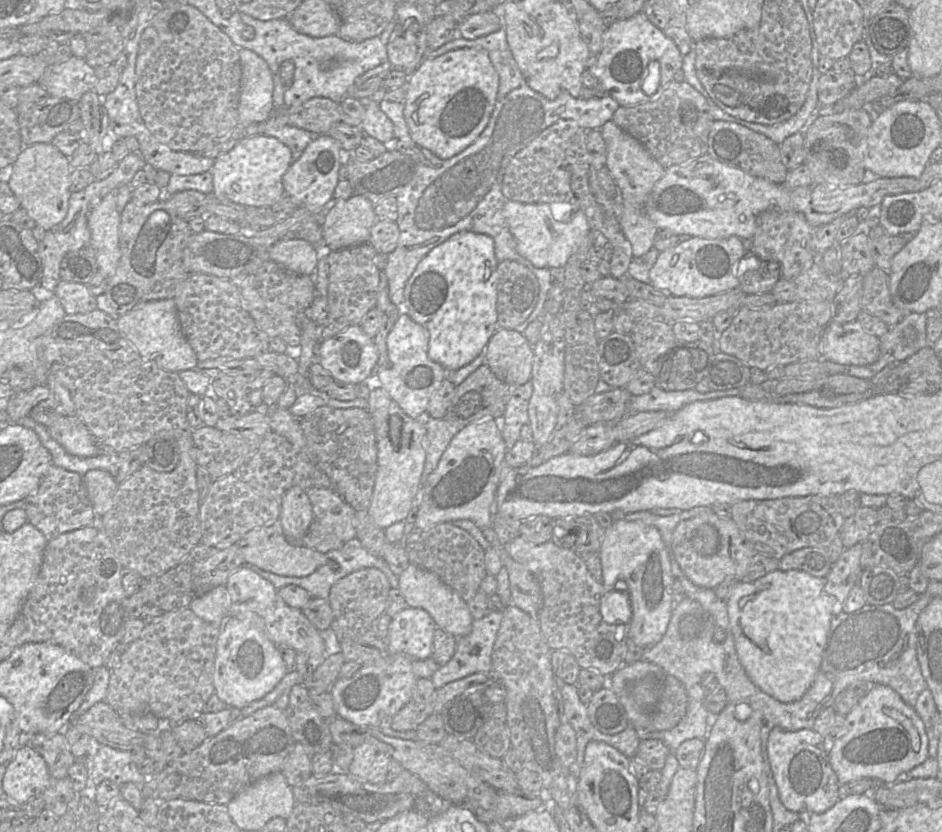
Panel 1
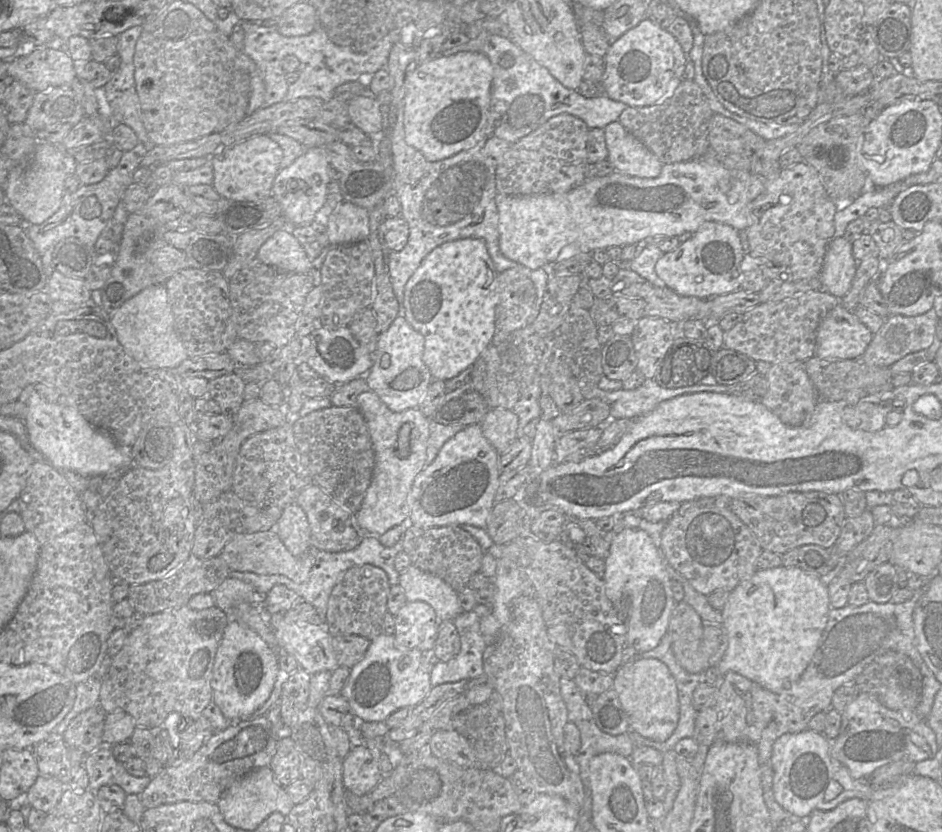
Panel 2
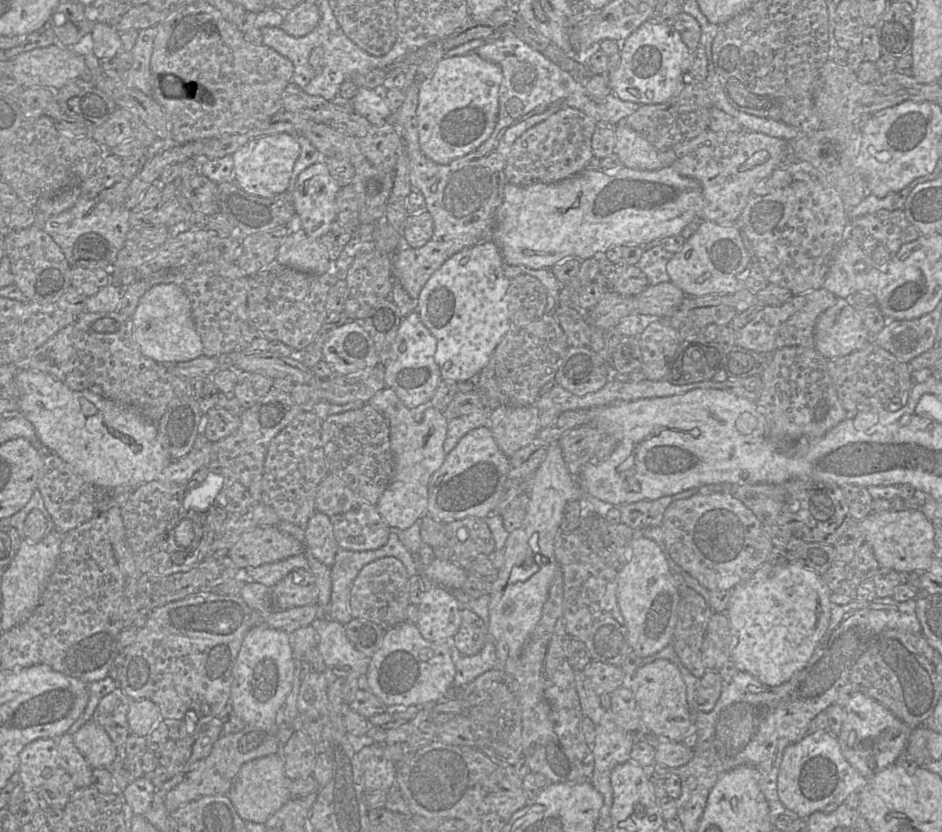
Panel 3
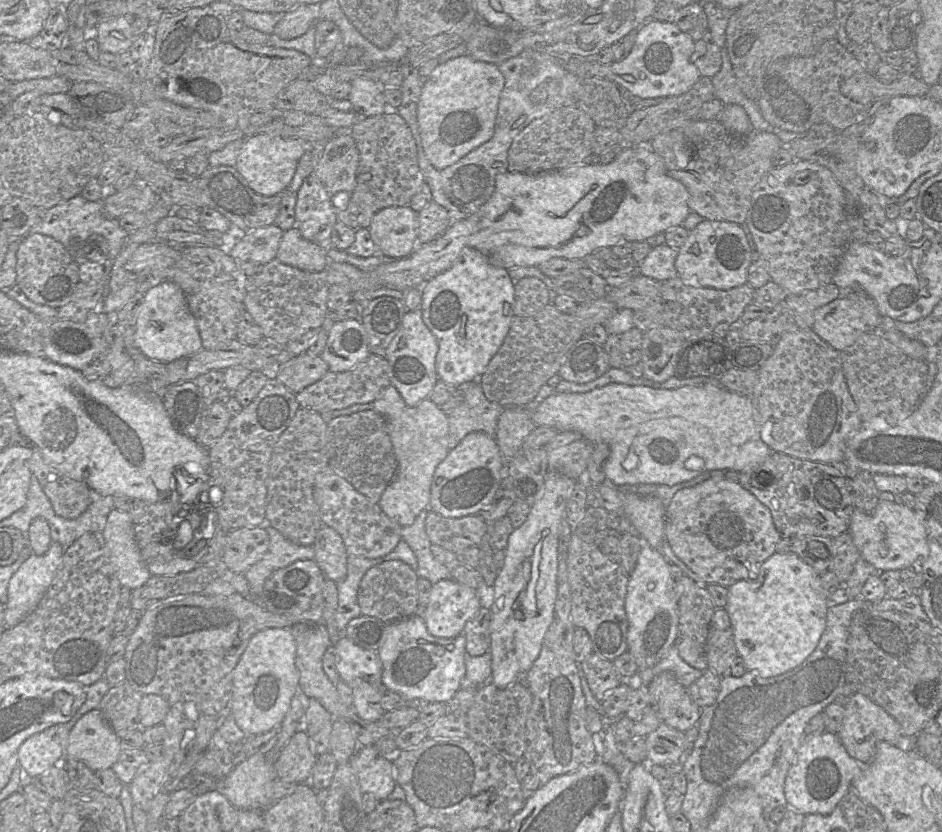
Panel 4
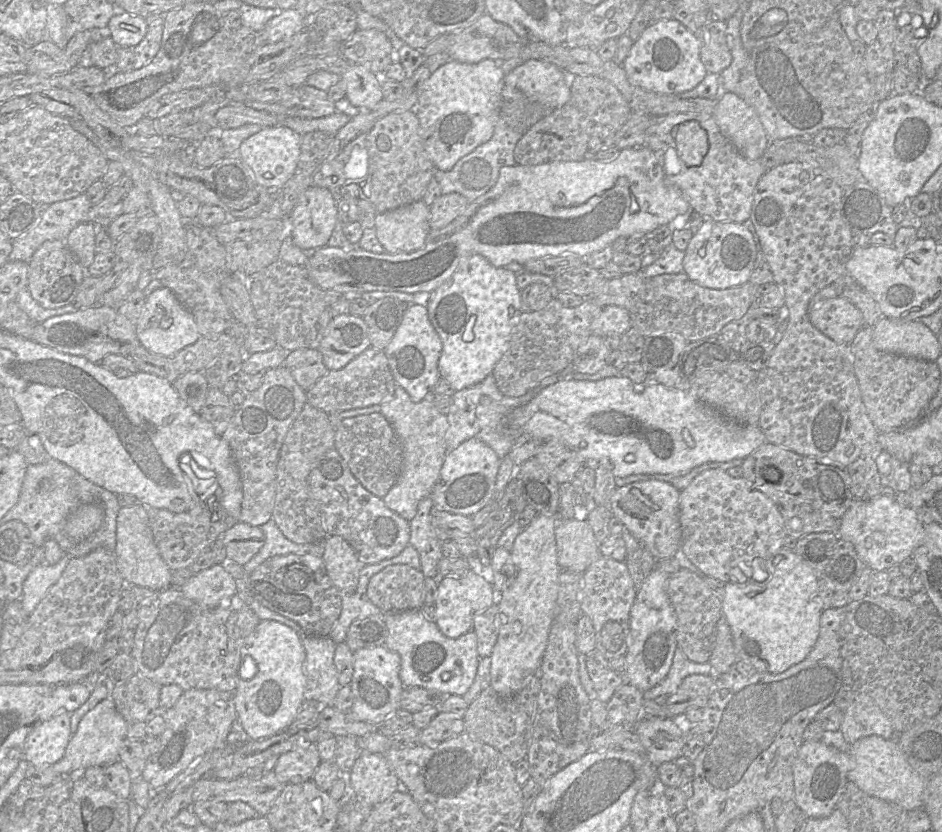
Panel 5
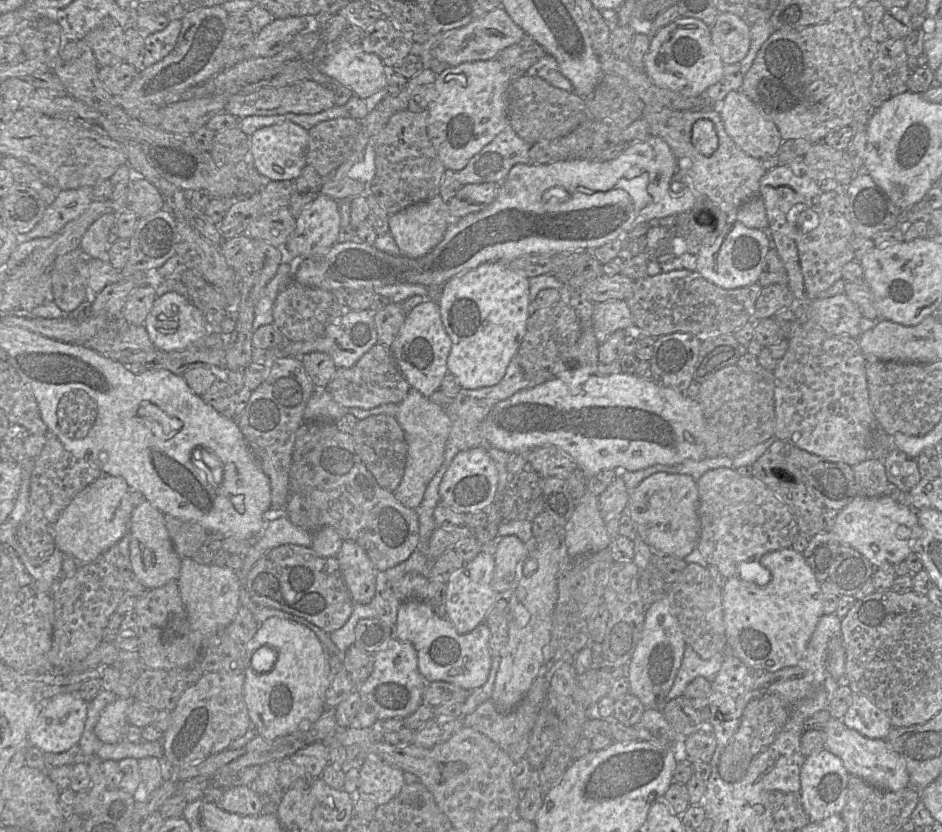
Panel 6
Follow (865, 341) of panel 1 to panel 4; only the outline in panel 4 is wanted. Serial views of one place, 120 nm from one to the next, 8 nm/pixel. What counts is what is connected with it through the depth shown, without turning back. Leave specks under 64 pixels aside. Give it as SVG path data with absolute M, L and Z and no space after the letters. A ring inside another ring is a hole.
M839 297L815 311L813 330L841 352L853 345L869 328L856 303L848 297Z

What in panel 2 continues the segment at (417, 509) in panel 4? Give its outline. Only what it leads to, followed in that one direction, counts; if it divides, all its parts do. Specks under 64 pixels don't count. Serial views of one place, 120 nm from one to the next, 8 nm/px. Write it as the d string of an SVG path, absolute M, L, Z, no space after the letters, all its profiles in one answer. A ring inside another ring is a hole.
M375 391L362 393L357 405L362 406L367 420L372 421L374 429L377 430L379 455L372 484L356 518L365 532L381 536L411 516L414 481L427 467L430 418L420 409L393 411Z

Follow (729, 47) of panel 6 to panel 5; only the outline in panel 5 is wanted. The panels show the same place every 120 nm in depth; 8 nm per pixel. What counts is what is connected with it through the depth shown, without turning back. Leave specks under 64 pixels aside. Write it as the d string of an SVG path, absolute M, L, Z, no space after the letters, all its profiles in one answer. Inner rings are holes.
M713 19L699 35L700 59L708 73L720 74L732 62L732 54L726 42L726 29L726 21Z

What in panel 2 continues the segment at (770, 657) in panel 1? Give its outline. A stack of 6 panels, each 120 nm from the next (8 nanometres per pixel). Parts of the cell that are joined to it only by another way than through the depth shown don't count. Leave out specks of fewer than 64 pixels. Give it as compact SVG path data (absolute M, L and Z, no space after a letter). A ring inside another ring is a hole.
M799 567L757 570L750 578L739 583L729 594L722 609L723 628L727 648L718 663L721 672L736 672L763 688L781 693L797 681L812 660L830 611L828 588L815 575Z

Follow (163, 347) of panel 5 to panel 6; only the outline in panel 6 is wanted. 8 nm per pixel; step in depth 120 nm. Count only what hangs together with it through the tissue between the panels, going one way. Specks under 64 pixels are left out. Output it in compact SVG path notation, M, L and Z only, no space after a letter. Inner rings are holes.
M166 292L154 300L143 326L154 347L163 351L183 350L209 332L200 310L176 292Z

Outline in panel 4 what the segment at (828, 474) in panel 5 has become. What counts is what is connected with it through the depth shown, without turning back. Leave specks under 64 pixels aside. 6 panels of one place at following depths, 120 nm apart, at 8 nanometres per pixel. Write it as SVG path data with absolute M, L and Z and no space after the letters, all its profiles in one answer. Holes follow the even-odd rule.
M772 452L761 464L740 471L739 483L770 510L781 538L793 541L806 536L826 536L834 539L848 532L854 511L850 485L843 471L844 464L831 465Z

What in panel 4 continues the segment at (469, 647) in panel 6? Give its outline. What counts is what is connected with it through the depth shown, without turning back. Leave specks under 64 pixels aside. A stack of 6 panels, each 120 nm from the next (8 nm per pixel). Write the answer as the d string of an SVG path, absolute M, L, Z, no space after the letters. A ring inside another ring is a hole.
M417 616L387 624L386 639L378 650L382 662L382 683L389 691L395 692L407 700L418 702L448 702L460 689L465 675L466 639L464 635L455 638L439 638L432 636L425 621Z

